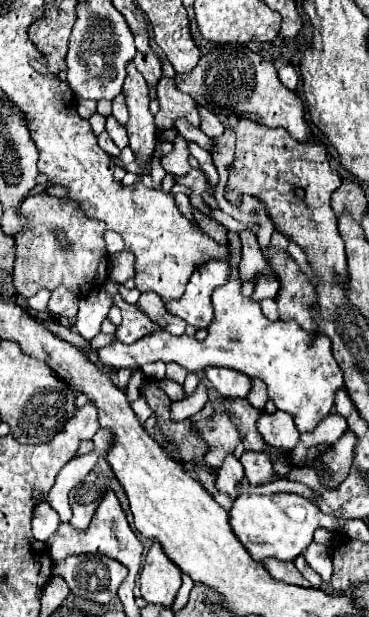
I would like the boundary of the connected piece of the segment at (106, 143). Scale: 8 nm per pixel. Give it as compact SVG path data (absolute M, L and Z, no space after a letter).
M106 131L97 137L99 146L109 155L119 156L121 150L114 144Z

